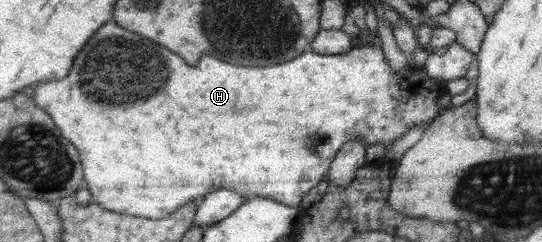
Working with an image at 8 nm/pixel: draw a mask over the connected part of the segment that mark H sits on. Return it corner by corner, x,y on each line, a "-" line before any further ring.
109,22
99,28
99,32
85,44
85,48
77,54
73,66
70,68
69,76
63,80
39,83
32,98
42,110
45,110
53,122
59,126
61,134
75,144
81,156
83,174
86,186
92,194
93,201
103,208
113,212
120,212
122,215
138,216
151,220
164,219
175,212
181,206
202,198
209,192
215,192
219,188
227,188
233,192
239,192
244,198
261,197
274,200
290,207
297,207
303,196
321,182
323,176
327,175
328,168
332,164
337,152
343,148
352,138
362,138
366,146
391,148
392,144
401,138
409,129
431,123
439,114
439,97
445,92
445,83
436,81
421,65
407,65
398,75
391,70
383,49
381,39
376,36
373,42
361,42
356,47
351,47
349,52
338,55
317,53
307,50
289,60
287,64
277,66
265,66
265,68
243,68
225,64
213,56
201,56
197,66
187,66
181,56
175,52
163,48
161,44
151,42
145,36
133,34
125,28
119,28
117,24

